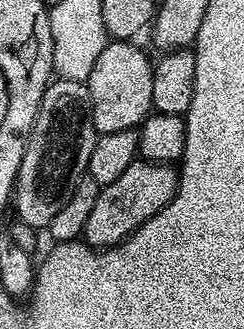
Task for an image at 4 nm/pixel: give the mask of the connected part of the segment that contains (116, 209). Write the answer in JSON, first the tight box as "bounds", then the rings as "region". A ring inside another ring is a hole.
{"bounds":[82,160,178,249],"region":[[[135,160],[132,165],[125,167],[118,179],[100,188],[97,203],[93,203],[93,211],[83,228],[82,240],[93,249],[109,249],[121,244],[174,199],[178,186],[178,172],[170,164]]]}

